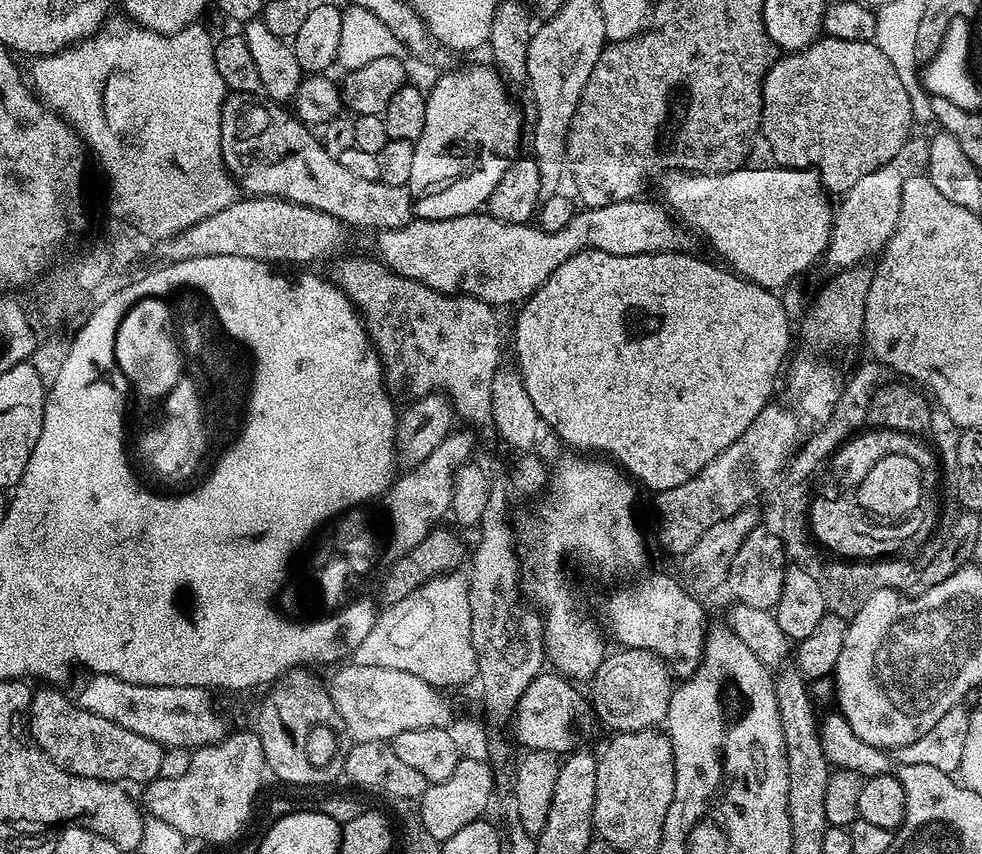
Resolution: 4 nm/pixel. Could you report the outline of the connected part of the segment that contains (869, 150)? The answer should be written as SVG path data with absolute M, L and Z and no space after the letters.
M830 35L800 51L781 55L764 79L760 106L760 131L777 165L807 168L816 173L829 193L850 191L858 178L886 166L913 135L910 94L902 86L894 66L872 40L839 40Z

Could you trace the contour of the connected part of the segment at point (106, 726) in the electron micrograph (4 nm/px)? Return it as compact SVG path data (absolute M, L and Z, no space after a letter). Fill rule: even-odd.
M40 686L32 693L32 705L28 707L28 732L34 738L34 742L39 746L41 750L46 754L46 758L50 758L50 762L54 762L54 766L58 766L62 770L66 770L70 774L75 776L81 776L82 778L94 778L95 780L106 780L109 782L125 782L129 780L132 784L137 786L143 786L151 784L153 780L157 779L162 770L162 754L164 748L158 742L154 742L150 738L142 738L142 734L134 734L134 730L130 730L126 726L118 726L118 722L110 722L110 718L102 718L98 714L90 714L90 710L81 708L79 703L67 700L66 697L60 693L61 689L56 686Z

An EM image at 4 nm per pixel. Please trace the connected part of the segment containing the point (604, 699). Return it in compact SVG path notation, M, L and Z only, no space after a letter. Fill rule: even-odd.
M620 648L615 651L605 655L602 666L598 666L590 681L590 703L599 723L601 720L612 734L663 725L668 718L674 687L672 669L650 650Z

